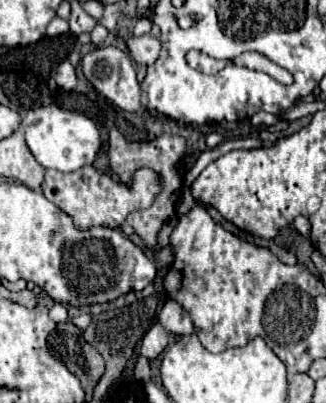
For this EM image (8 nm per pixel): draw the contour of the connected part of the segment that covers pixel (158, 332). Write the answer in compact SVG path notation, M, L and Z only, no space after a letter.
M154 323L144 335L140 344L140 354L149 361L157 358L168 345L167 333L158 323Z

